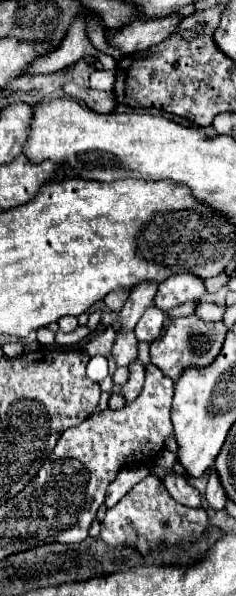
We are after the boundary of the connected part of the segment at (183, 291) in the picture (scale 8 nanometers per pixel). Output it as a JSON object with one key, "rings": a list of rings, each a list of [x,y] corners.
{"rings":[[[174,274],[160,282],[158,294],[154,298],[154,304],[160,306],[160,310],[170,310],[174,306],[180,306],[190,300],[200,300],[206,292],[204,280],[194,274]]]}

